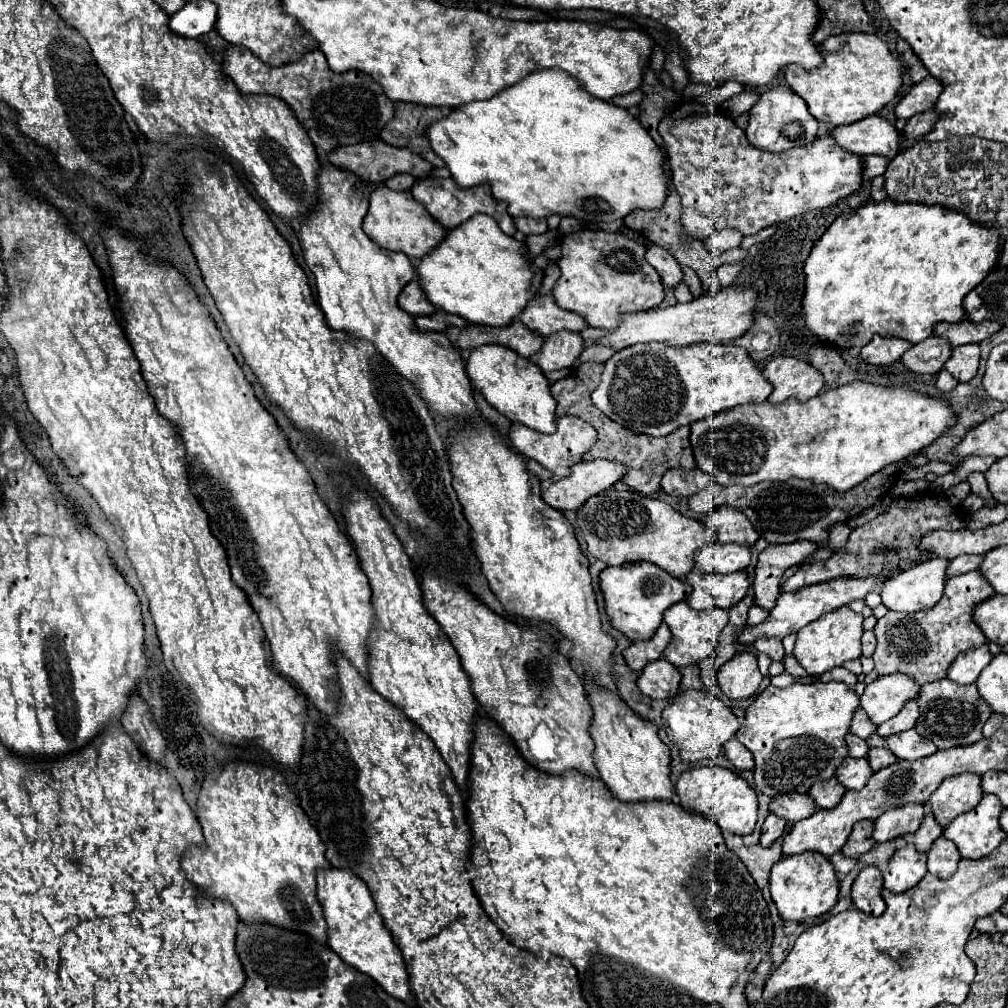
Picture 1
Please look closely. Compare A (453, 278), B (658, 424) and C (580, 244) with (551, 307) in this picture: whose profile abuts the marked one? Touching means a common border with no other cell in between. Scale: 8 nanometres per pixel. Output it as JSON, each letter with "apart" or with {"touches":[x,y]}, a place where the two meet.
{"A":{"touches":[526,305]},"B":"apart","C":{"touches":[569,310]}}

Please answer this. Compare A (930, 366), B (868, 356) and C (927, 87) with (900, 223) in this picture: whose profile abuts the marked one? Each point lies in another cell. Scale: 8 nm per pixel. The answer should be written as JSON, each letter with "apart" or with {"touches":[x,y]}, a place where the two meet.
{"A":{"touches":[923,340]},"B":{"touches":[886,337]},"C":"apart"}

